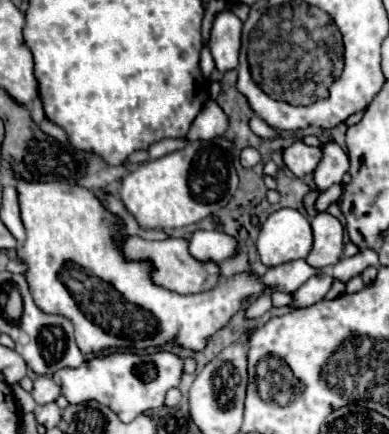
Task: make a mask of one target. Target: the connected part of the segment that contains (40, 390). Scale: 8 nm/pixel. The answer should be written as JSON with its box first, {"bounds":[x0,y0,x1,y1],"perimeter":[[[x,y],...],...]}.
{"bounds":[33,376,61,404],"perimeter":[[[37,376],[37,380],[33,382],[33,400],[37,404],[49,404],[49,402],[55,402],[57,396],[61,394],[61,388],[53,382],[51,376]]]}

